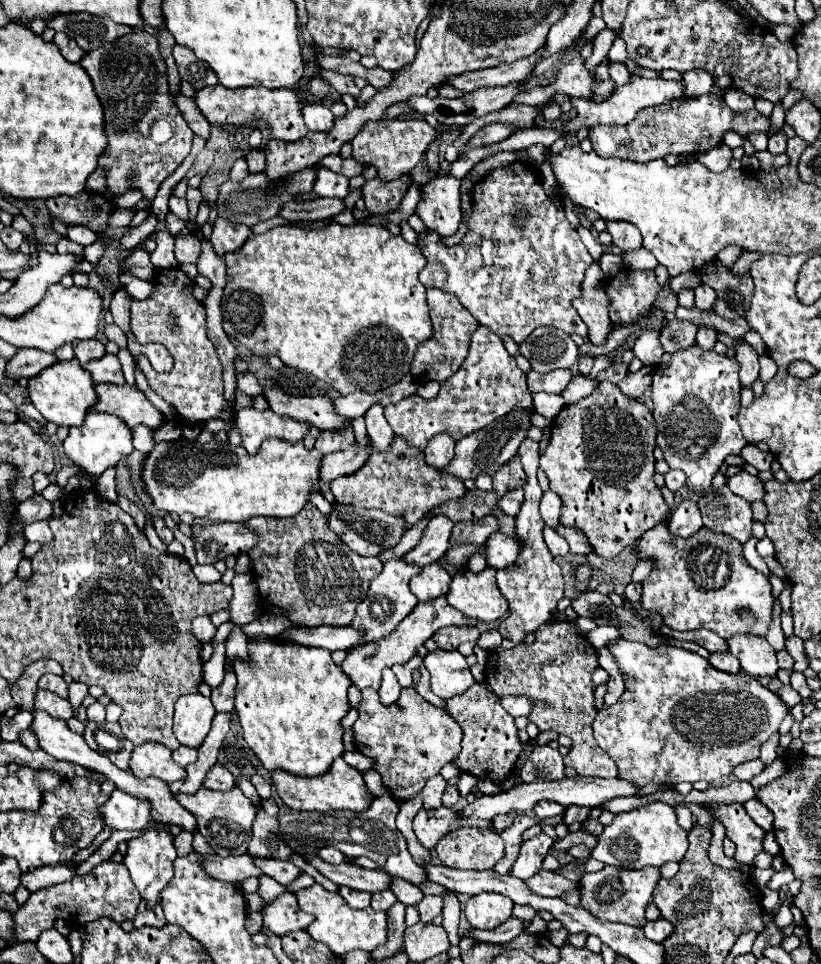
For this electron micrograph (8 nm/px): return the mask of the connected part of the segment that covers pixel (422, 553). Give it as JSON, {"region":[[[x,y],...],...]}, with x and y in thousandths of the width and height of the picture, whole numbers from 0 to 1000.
{"region":[[[529,535],[521,548],[516,550],[512,564],[497,575],[492,575],[492,581],[497,585],[509,585],[509,587],[533,583],[546,571],[546,558],[548,558],[551,546],[553,541],[546,535]]]}

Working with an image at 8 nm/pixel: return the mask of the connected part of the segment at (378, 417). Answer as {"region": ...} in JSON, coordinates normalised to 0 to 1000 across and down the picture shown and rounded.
{"region":[[[453,419],[451,425],[443,429],[443,434],[446,434],[448,452],[456,461],[456,467],[468,469],[477,461],[477,454],[480,454],[480,448],[468,434],[468,421],[465,419]]]}

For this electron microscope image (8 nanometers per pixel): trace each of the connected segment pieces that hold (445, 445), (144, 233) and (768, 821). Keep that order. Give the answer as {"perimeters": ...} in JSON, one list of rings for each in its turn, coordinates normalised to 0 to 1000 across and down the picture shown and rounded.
{"perimeters":[[[[541,450],[529,452],[529,456],[524,456],[524,461],[516,465],[519,479],[529,485],[541,485],[553,475],[553,461],[555,459],[548,452]]],[[[183,221],[178,228],[168,235],[158,239],[146,249],[147,259],[160,259],[166,256],[173,249],[178,248],[190,237],[192,227]]],[[[916,828],[906,834],[911,846],[928,859],[928,861],[940,861],[940,842],[923,830],[923,828]]]]}

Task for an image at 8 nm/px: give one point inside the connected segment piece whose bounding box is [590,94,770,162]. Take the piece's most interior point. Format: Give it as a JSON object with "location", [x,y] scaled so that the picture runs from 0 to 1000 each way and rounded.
{"location":[838,130]}

